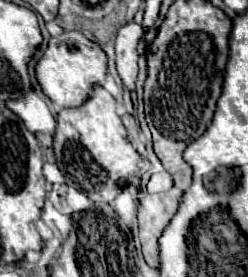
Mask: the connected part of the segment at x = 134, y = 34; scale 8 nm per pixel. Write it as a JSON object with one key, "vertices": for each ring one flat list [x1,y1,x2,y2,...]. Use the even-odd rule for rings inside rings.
{"vertices":[[137,22,125,24,117,32,117,42,115,42,115,54,117,54,117,72,123,80,123,84,129,90,135,90,135,80,137,80,137,44,143,36,143,26]]}

